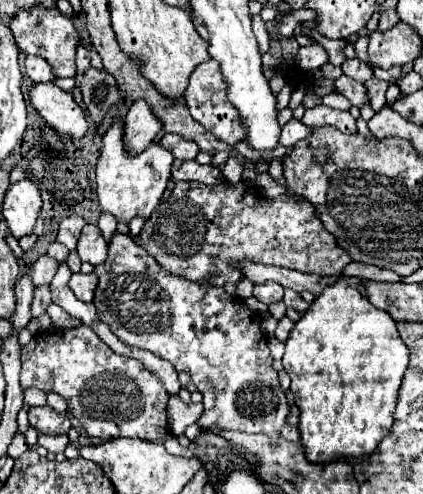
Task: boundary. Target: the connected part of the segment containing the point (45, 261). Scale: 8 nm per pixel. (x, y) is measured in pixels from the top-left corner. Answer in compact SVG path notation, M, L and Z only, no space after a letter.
M44 254L44 256L40 256L40 258L30 266L28 274L32 276L32 280L34 280L36 286L48 284L48 282L54 278L54 272L58 270L58 264L60 264L58 260L54 260L54 258L50 258L48 254Z

